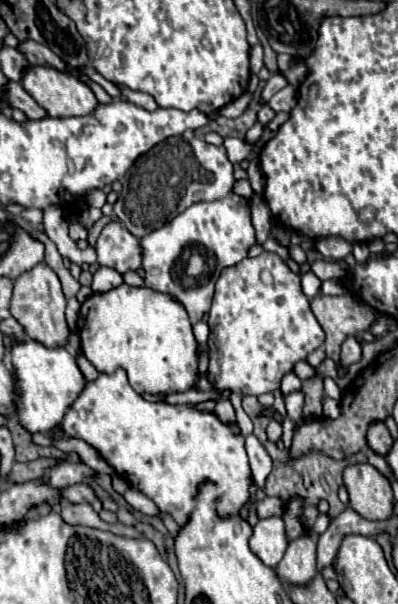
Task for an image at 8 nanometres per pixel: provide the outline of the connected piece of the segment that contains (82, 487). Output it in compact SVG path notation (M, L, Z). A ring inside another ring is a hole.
M79 483L79 485L71 485L67 489L63 489L63 497L69 501L69 503L93 503L97 499L95 491L85 485L85 483Z

